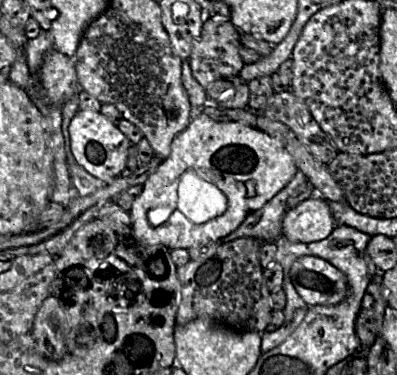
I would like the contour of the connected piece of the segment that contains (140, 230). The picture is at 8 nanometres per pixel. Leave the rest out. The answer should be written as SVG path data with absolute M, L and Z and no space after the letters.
M196 109L193 118L171 144L169 156L143 184L140 196L129 213L131 228L138 241L161 244L168 249L189 249L222 239L233 232L248 214L263 207L295 176L298 168L283 143L256 127L240 122L219 122Z

